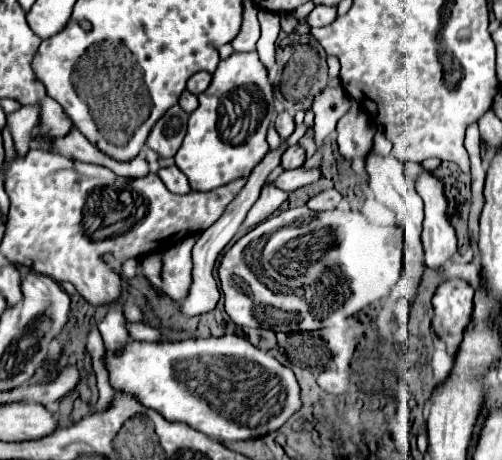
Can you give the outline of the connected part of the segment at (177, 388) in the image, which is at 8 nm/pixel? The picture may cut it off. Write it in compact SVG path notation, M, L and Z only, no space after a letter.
M222 336L222 338L200 338L200 340L182 340L182 342L160 342L160 344L152 344L152 342L130 342L130 346L126 346L118 356L108 356L104 358L104 364L108 368L110 374L110 384L114 390L122 390L128 394L136 394L136 398L146 406L152 408L156 412L160 412L166 420L172 422L186 422L192 428L196 428L198 432L204 432L210 438L216 440L250 440L250 438L260 438L266 436L270 432L276 432L290 416L294 416L300 408L302 408L302 396L300 396L300 386L298 380L294 376L294 372L286 366L282 366L272 354L252 346L246 338L240 336Z

